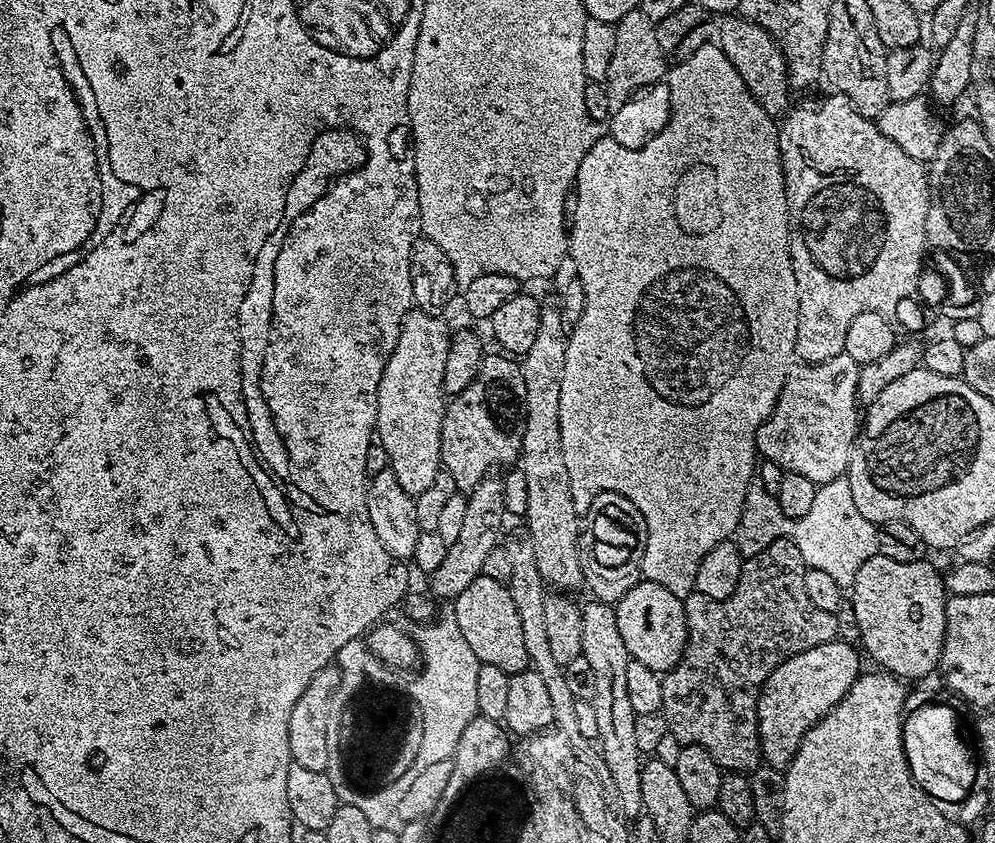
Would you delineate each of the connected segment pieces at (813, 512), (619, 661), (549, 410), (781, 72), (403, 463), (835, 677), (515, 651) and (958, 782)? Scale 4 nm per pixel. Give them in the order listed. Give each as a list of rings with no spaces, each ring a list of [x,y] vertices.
[[[847,475],[817,487],[814,506],[803,520],[786,518],[778,506],[775,495],[764,489],[759,482],[753,482],[746,494],[742,518],[736,527],[734,541],[736,540],[737,546],[744,551],[743,555],[750,557],[781,537],[800,545],[807,567],[831,574],[834,582],[838,582],[838,586],[845,590],[851,589],[858,570],[862,570],[864,563],[879,553],[877,525],[872,524],[870,518],[864,517],[858,511],[858,506],[854,506]]]
[[[595,598],[589,599],[589,604],[580,608],[582,646],[580,655],[585,656],[590,661],[590,667],[594,670],[595,689],[594,698],[591,700],[594,706],[594,715],[598,717],[598,751],[603,756],[610,775],[614,778],[614,783],[618,788],[618,798],[624,815],[628,818],[635,818],[642,812],[642,754],[638,750],[638,742],[634,735],[634,722],[636,721],[636,711],[634,706],[630,706],[630,697],[626,691],[626,666],[630,659],[626,650],[626,642],[622,642],[622,634],[618,631],[618,618],[613,605],[605,604]]]
[[[545,303],[540,309],[538,335],[526,350],[526,354],[519,361],[522,370],[522,382],[526,382],[526,418],[524,419],[524,433],[522,434],[522,450],[518,467],[526,474],[527,503],[524,516],[528,520],[527,535],[532,537],[534,544],[534,558],[537,559],[538,573],[545,585],[556,590],[581,587],[584,584],[582,562],[580,561],[580,534],[582,520],[574,506],[574,498],[570,494],[570,474],[566,474],[566,462],[562,459],[562,430],[558,422],[558,398],[562,390],[562,370],[566,366],[566,346],[568,336],[562,330],[560,309],[555,303]]]
[[[739,14],[729,15],[721,20],[724,20],[720,28],[718,24],[718,36],[720,32],[718,43],[721,50],[726,54],[726,58],[730,58],[734,70],[738,70],[742,82],[746,82],[746,90],[750,90],[752,97],[772,117],[779,117],[789,107],[788,92],[790,93],[788,67],[783,54],[780,53],[780,47],[776,45],[776,41],[772,39],[769,32],[762,30],[754,22],[745,20]]]
[[[419,310],[408,312],[378,386],[375,435],[388,455],[387,467],[391,468],[394,478],[398,478],[402,490],[414,498],[420,496],[442,470],[440,447],[446,407],[442,370],[446,370],[449,339],[450,328],[439,315]]]
[[[834,639],[830,642],[822,642],[822,646],[810,646],[810,650],[802,650],[802,654],[794,654],[790,658],[786,658],[766,678],[766,682],[760,687],[756,717],[760,735],[760,755],[767,767],[781,770],[787,768],[804,735],[827,712],[834,710],[834,706],[838,706],[838,702],[842,702],[842,698],[846,698],[850,686],[854,686],[856,679],[862,675],[859,655],[861,656],[861,653],[855,643]]]
[[[478,575],[466,590],[455,597],[452,605],[450,612],[458,622],[458,630],[462,630],[462,638],[466,638],[470,650],[474,650],[474,658],[478,658],[481,664],[498,666],[498,670],[509,674],[529,667],[521,619],[507,583]]]
[[[924,704],[918,707],[912,714],[911,712],[905,717],[904,721],[904,730],[903,730],[903,746],[908,746],[908,758],[907,764],[910,766],[911,776],[917,780],[922,782],[922,786],[926,788],[926,790],[930,790],[934,796],[938,796],[938,798],[944,798],[944,800],[956,800],[956,798],[960,798],[962,794],[971,795],[973,791],[973,784],[976,780],[976,768],[978,772],[978,766],[974,764],[974,760],[972,758],[972,754],[969,748],[966,746],[965,742],[962,740],[960,736],[960,730],[958,728],[958,716],[955,710],[948,704]]]

